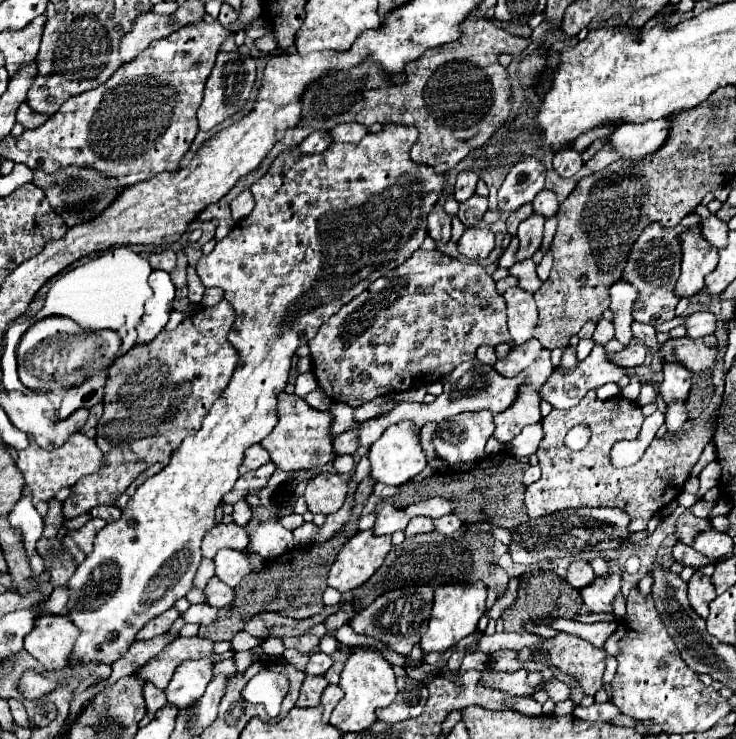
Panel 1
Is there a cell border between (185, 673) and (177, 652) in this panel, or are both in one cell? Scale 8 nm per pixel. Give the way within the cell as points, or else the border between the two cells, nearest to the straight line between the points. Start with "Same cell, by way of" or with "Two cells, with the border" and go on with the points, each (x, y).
Two cells, with the border (164, 689), (168, 687), (176, 668), (180, 664), (190, 660), (211, 659)

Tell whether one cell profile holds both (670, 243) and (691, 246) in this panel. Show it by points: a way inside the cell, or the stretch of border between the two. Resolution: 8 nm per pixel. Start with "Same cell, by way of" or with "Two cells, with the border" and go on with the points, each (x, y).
Two cells, with the border (679, 299), (674, 294), (674, 288), (681, 274), (681, 261), (683, 256), (681, 235), (682, 232), (689, 231), (689, 229), (693, 225), (699, 225)

